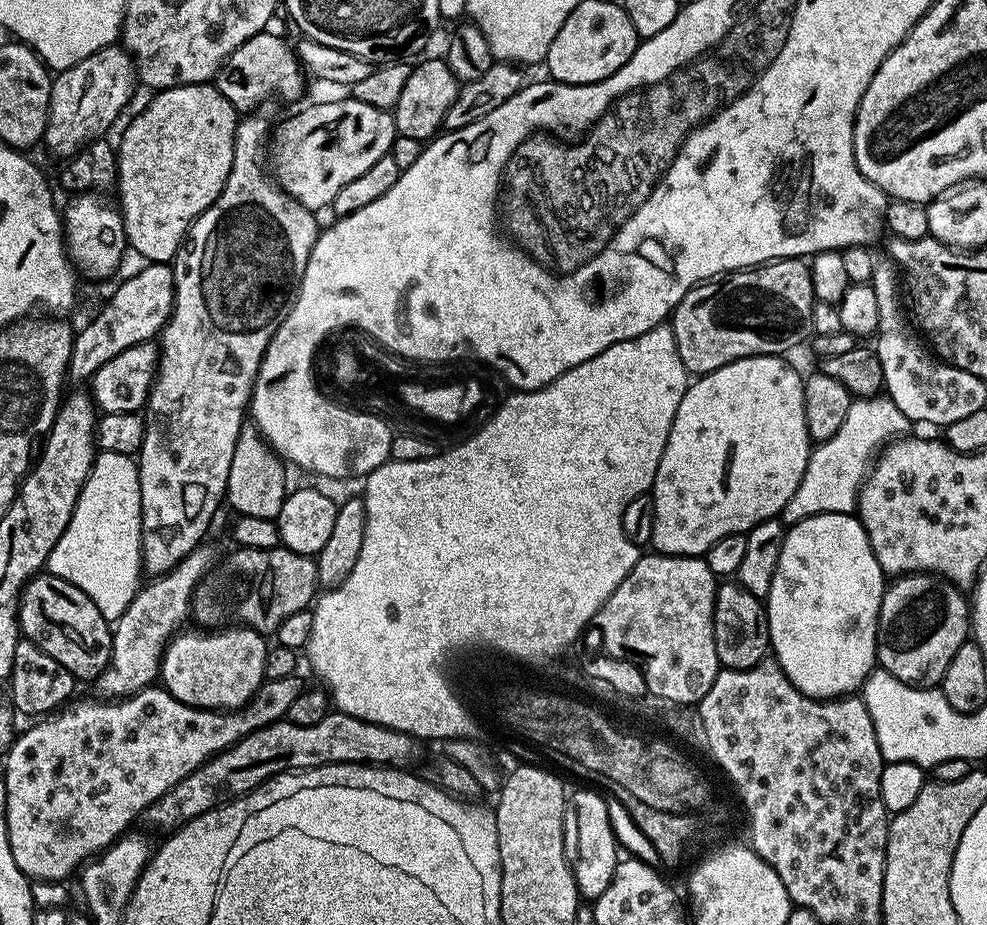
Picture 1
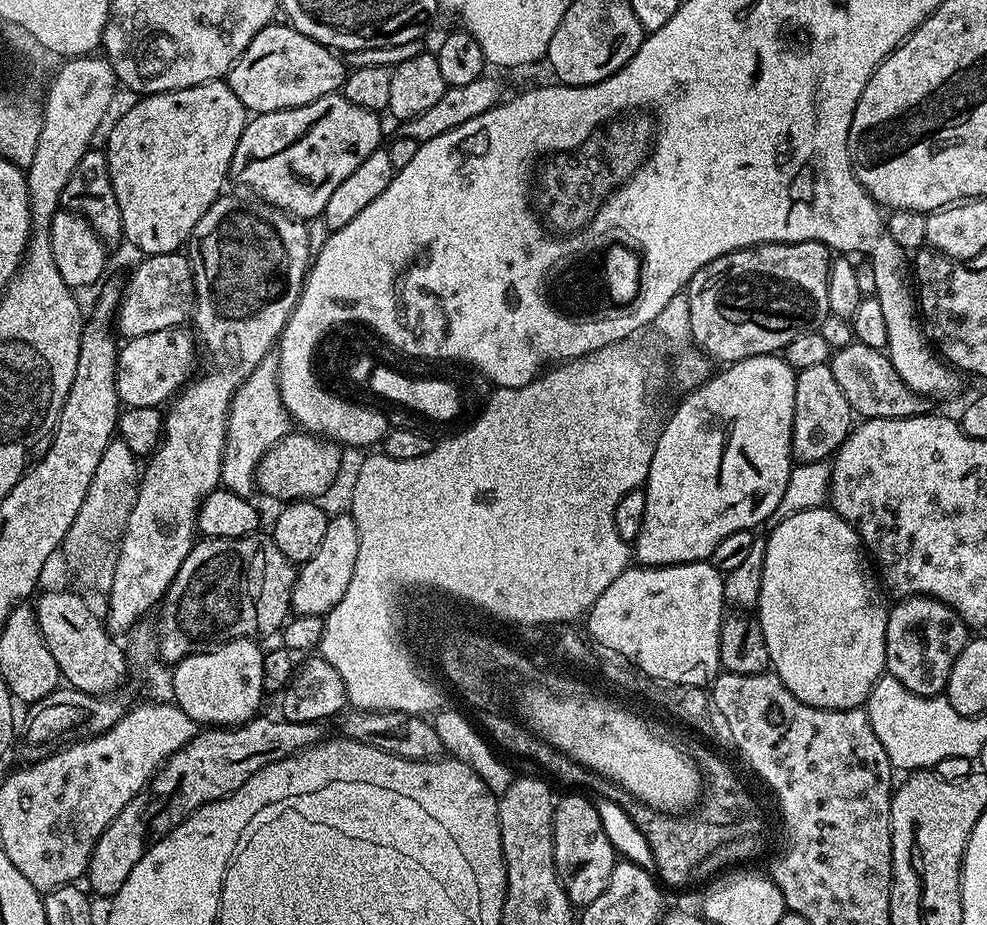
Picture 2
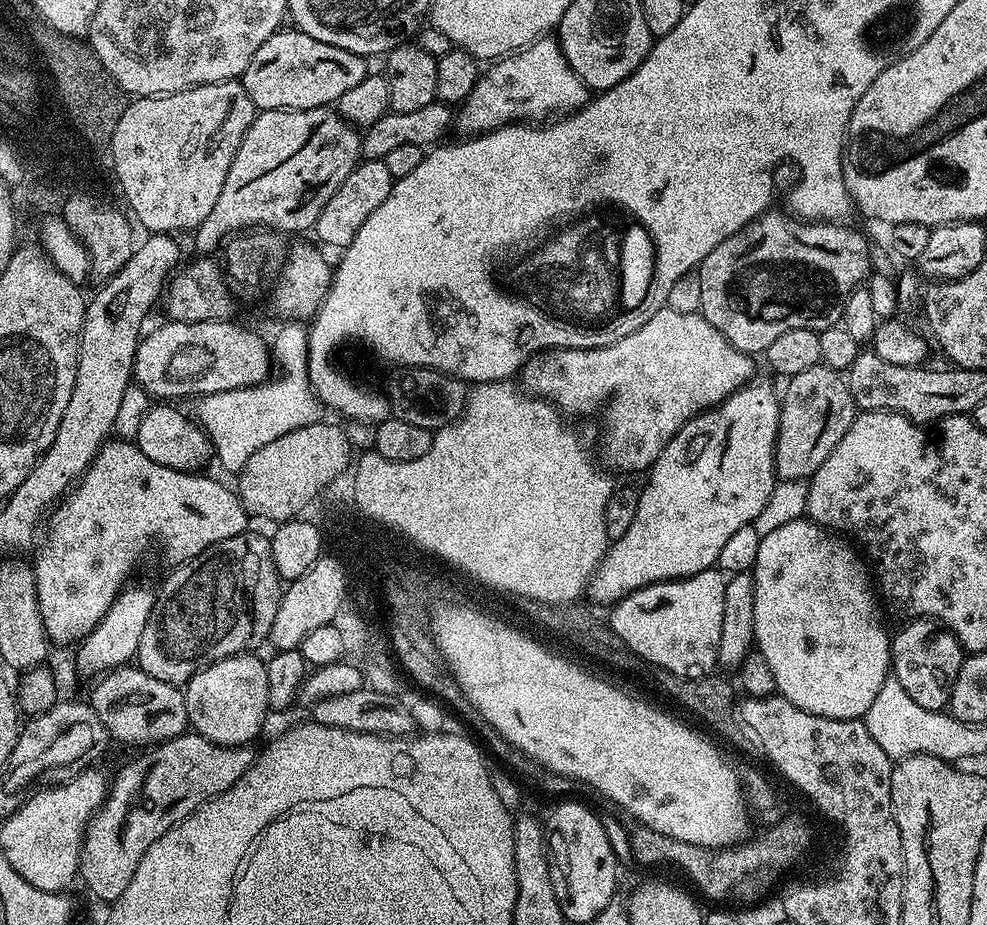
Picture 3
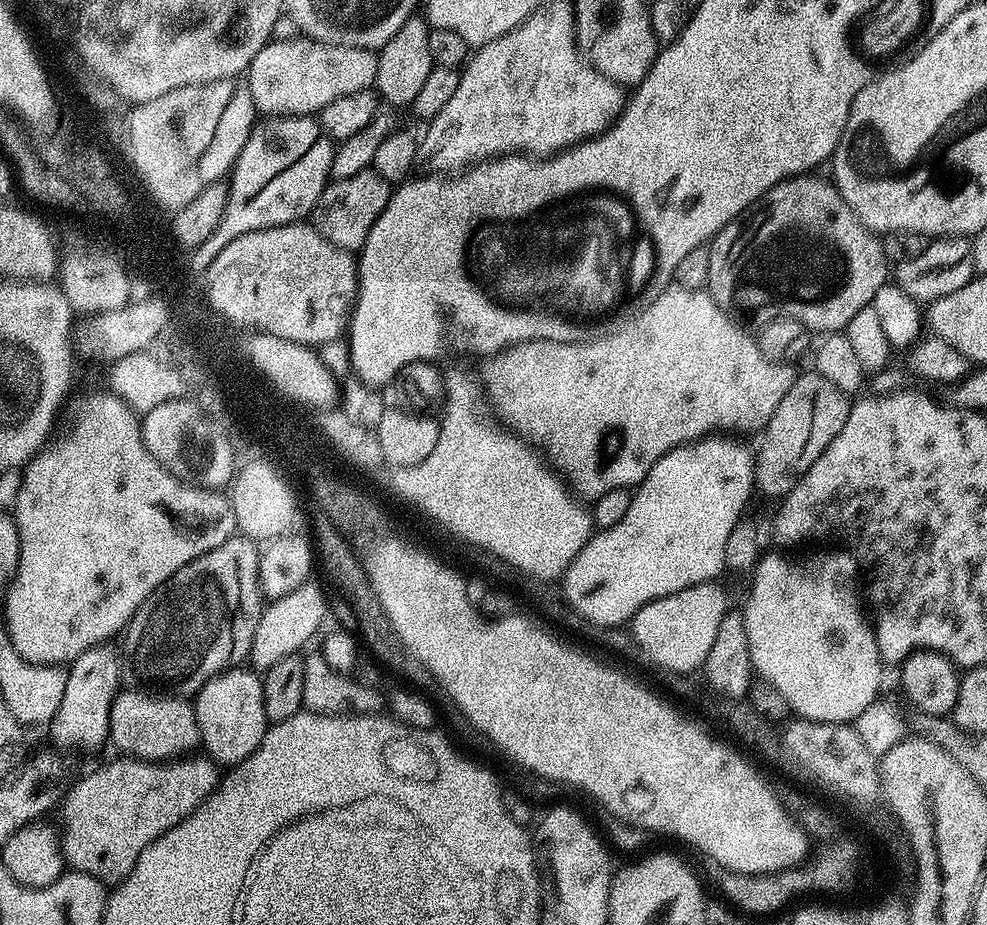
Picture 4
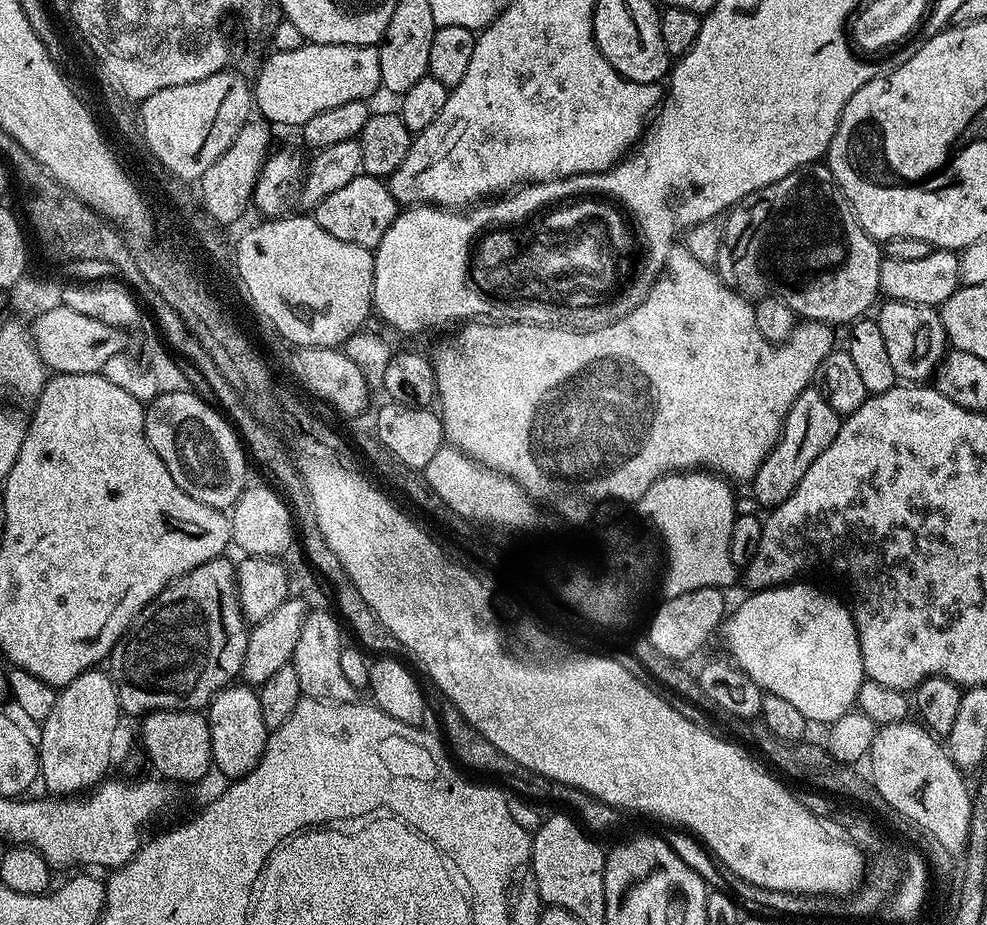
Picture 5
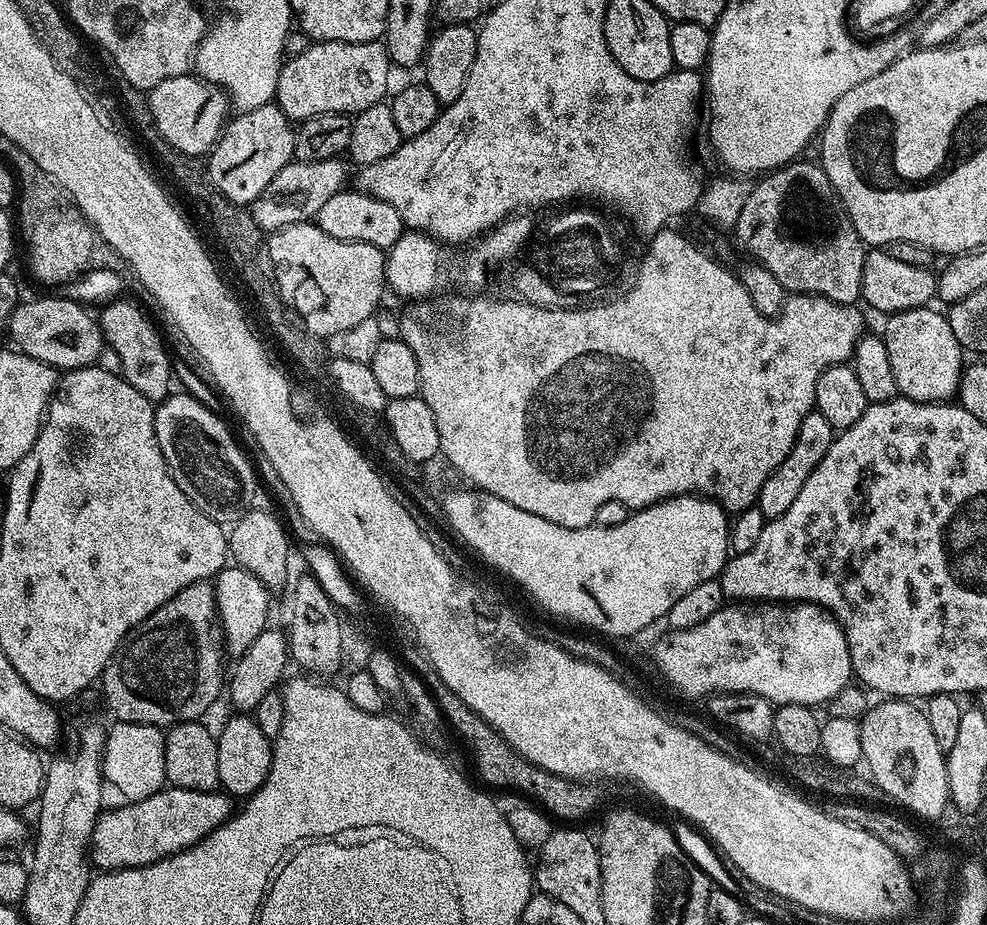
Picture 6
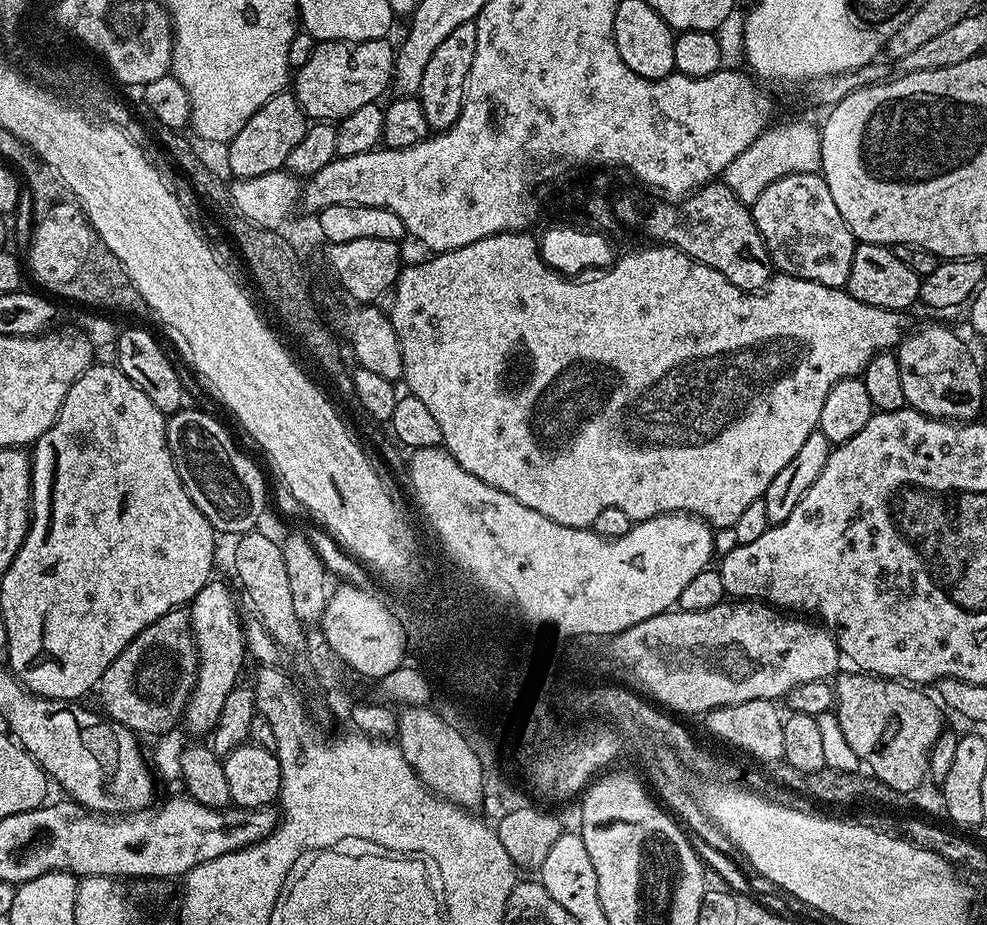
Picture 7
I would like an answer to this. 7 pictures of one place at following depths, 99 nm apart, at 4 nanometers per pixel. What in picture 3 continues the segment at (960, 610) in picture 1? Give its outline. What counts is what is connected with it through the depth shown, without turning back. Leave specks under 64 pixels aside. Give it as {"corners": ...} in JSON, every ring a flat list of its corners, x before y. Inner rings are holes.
{"corners":[[912,618,900,633,891,637,892,663,891,675,902,682,902,690,918,702,918,706,926,706,926,710,943,712,948,708,948,699,954,690,954,682,958,678,958,670,966,655,955,636,947,631,943,624,931,618]]}

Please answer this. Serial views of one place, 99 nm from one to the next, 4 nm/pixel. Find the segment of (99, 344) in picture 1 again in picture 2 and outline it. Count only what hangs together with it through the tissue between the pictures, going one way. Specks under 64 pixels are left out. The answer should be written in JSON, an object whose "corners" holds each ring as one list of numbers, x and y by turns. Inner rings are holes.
{"corners":[[183,251,167,252,157,256,144,256,141,264,132,272,128,285,123,285,120,306,116,309,114,328,124,340,133,340,142,334,154,334,154,330,179,328,184,319,193,315,196,306,196,283,192,277,192,261]]}

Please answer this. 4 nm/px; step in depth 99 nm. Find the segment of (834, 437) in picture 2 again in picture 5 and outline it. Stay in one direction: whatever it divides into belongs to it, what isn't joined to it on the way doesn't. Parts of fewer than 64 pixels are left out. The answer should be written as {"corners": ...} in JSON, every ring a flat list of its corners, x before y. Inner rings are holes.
{"corners":[[810,386,798,398,794,398,794,406,784,419,784,425,780,431,780,437,775,446,766,454,762,466,758,466,758,474,750,481,752,496,764,507,764,510,771,510,778,507,802,482,802,474,810,470,814,458,834,442,834,434,838,434,842,417,830,406,830,402,824,397,819,387]]}

